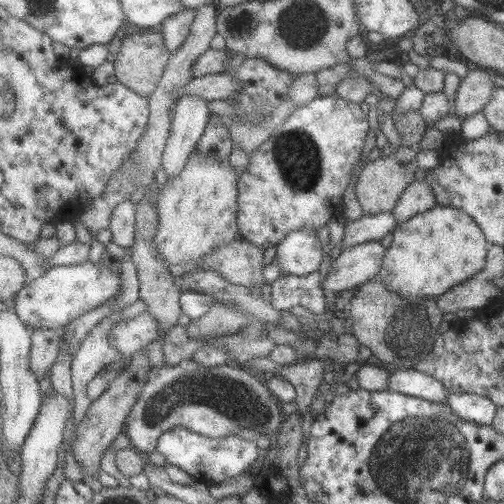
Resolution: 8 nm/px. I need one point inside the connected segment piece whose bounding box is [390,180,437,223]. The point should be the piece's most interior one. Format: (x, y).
(418, 197)

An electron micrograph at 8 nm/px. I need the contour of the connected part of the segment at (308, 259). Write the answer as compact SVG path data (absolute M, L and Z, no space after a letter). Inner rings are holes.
M302 227L289 233L277 245L276 259L281 269L296 276L308 276L319 270L325 245L318 240L318 230Z

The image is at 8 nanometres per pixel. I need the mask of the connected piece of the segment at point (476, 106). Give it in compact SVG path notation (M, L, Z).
M479 66L461 78L454 102L458 118L470 118L486 107L497 89L493 81L496 74L492 69Z

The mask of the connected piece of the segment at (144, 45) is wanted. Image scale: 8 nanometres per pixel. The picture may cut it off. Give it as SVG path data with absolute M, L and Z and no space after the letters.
M149 29L134 36L123 35L120 52L113 62L117 81L134 89L140 96L148 97L157 89L157 84L162 78L171 55L171 52L165 47L164 37L160 30Z

